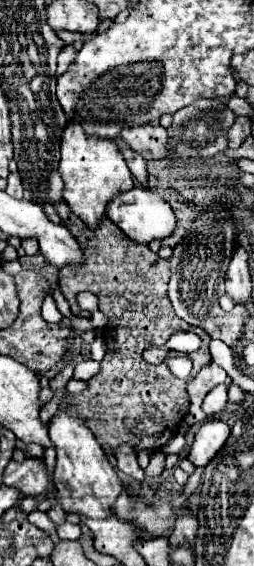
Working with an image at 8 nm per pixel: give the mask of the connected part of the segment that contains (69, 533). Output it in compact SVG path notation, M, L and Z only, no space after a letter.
M62 523L56 531L58 531L60 539L70 539L70 541L74 541L74 539L78 539L82 535L80 525L72 525L72 523Z

